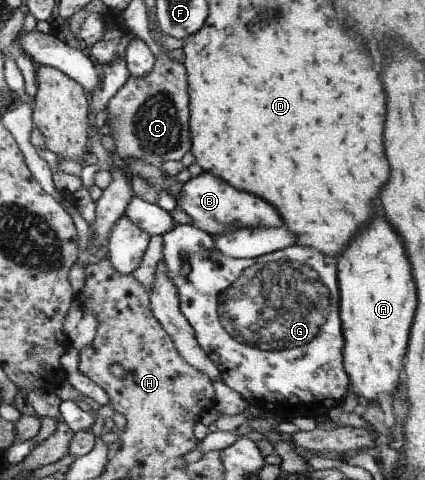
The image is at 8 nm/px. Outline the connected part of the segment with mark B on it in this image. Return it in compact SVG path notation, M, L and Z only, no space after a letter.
M202 172L183 183L182 194L177 198L177 203L193 219L193 226L205 230L214 239L217 234L231 228L281 227L284 223L271 203L265 203L265 199L253 193L245 193L209 172Z

